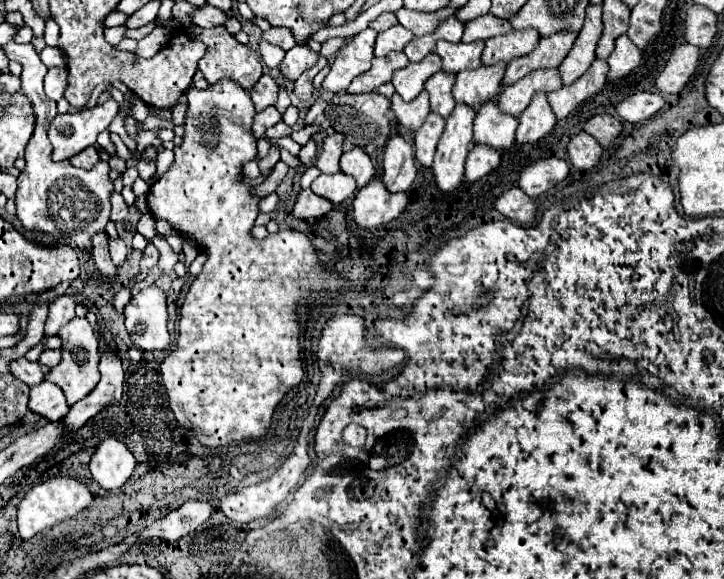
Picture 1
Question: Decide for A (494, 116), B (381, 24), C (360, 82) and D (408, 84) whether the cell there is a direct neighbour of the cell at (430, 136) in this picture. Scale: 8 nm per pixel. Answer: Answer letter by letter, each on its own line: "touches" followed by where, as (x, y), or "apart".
A: apart
B: apart
C: apart
D: apart

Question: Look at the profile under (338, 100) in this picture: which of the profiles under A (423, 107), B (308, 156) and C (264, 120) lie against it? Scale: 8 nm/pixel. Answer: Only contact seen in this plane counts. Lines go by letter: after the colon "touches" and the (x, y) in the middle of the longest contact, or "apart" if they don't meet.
A: touches (390, 107)
B: apart
C: apart

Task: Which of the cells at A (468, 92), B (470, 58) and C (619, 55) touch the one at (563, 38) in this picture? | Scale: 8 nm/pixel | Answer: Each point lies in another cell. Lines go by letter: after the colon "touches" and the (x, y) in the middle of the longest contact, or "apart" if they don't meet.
A: touches (504, 74)
B: apart
C: apart

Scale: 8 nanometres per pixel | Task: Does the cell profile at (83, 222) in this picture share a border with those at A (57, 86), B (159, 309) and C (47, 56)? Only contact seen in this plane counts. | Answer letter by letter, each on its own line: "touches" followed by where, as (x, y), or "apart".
A: touches (44, 90)
B: apart
C: touches (42, 61)

